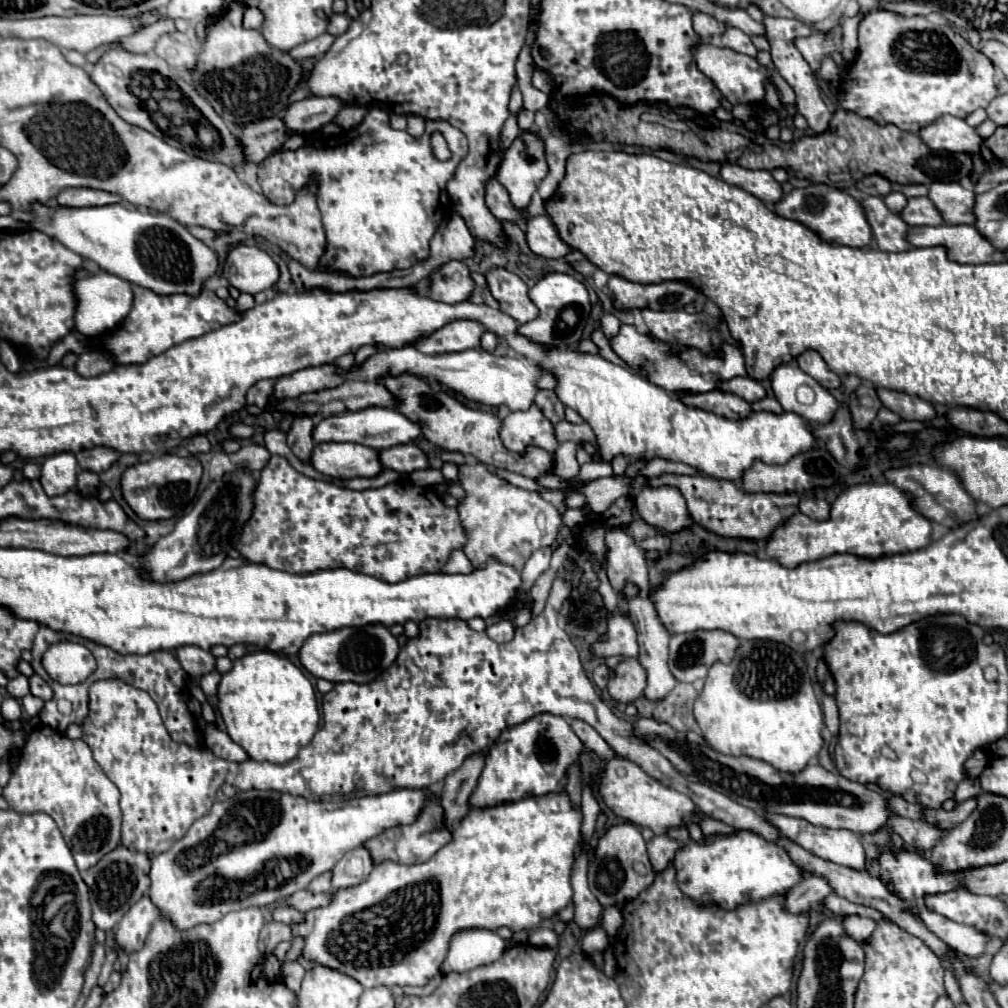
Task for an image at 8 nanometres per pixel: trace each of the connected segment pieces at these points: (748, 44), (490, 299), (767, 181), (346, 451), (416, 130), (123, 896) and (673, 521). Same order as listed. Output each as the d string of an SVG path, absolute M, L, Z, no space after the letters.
M727 27L727 31L721 35L721 43L723 43L723 47L729 47L733 51L739 51L739 53L745 53L751 57L757 55L757 49L755 49L751 37L735 27Z
M475 287L473 295L471 295L471 301L473 301L473 303L485 303L485 305L489 305L489 307L499 307L499 303L497 303L497 299L491 295L491 291L489 291L489 289L483 289L483 287Z
M725 163L721 167L721 177L723 177L723 181L745 189L747 193L755 195L761 201L777 203L783 197L781 183L777 183L773 179L771 171L753 171L753 169L745 169L741 165Z
M319 443L313 449L311 465L319 473L335 479L375 477L383 469L379 455L379 449L359 443Z
M407 115L407 133L409 135L423 135L423 129L425 129L425 119L419 117L419 115Z
M119 845L117 849L103 855L103 859L95 867L87 869L83 879L89 887L89 899L93 905L93 921L97 929L103 929L103 931L113 929L121 921L121 917L131 909L131 905L135 905L149 891L149 885L151 885L149 865L151 865L149 853L131 851Z
M647 485L633 497L633 505L643 521L669 533L677 533L693 525L687 503L677 487Z

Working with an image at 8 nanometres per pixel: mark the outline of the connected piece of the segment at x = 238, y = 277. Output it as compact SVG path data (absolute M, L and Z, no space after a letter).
M239 245L227 255L223 275L241 293L259 293L271 289L279 279L279 267L259 247Z

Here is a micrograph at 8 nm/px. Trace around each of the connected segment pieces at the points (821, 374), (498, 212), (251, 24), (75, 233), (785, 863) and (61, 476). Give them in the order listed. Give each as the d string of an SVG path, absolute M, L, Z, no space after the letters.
M805 351L803 355L799 355L797 359L799 369L805 371L807 375L811 375L815 381L819 381L825 389L839 389L841 387L841 379L839 375L835 375L823 361L823 357L815 351Z
M491 179L491 183L487 185L487 197L485 197L485 201L487 201L487 207L491 209L491 213L497 219L517 221L521 217L529 217L525 211L519 211L519 209L513 207L507 189L497 179Z
M247 7L245 17L243 17L243 25L247 29L259 29L263 23L263 13L257 7Z
M39 203L33 205L33 215L33 229L51 235L67 249L95 261L103 271L131 281L133 285L151 289L157 295L185 293L197 297L203 283L213 277L219 267L215 251L167 215L143 213L123 205L71 209L59 205L43 207Z
M751 831L711 835L705 837L703 845L689 841L677 851L675 867L679 867L677 883L685 895L695 901L717 901L727 909L735 909L739 903L767 899L775 893L787 893L803 879L803 871L791 861L783 847Z
M69 451L49 455L39 477L47 495L63 495L77 483L77 459Z

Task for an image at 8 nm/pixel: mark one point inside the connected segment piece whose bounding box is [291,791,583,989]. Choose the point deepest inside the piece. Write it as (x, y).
(509, 866)

